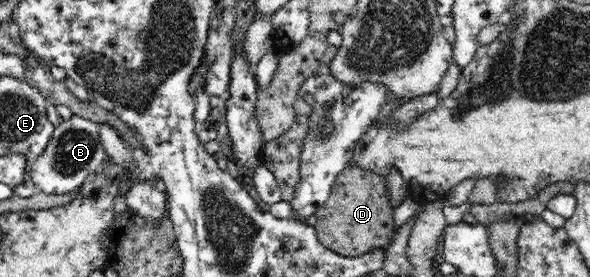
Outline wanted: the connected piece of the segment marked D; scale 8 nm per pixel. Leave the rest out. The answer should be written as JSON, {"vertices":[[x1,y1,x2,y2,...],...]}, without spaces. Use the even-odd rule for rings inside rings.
{"vertices":[[351,160,338,174,329,199,316,215,316,236,323,246,344,257,361,256,371,250,386,251,396,232,394,210,391,207,386,177,365,170]]}

